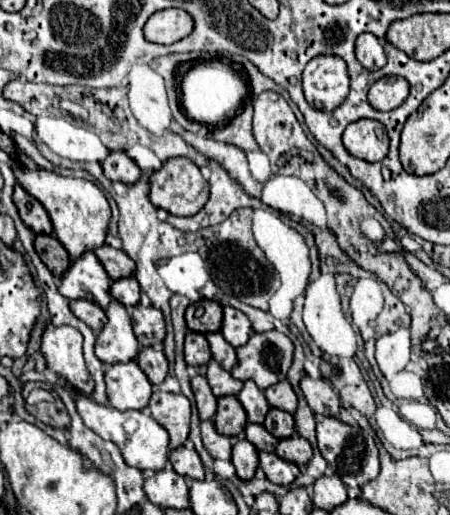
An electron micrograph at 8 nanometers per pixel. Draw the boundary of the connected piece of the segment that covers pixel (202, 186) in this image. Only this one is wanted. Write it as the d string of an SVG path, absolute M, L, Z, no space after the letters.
M173 157L173 159L165 161L165 165L151 175L149 199L155 207L167 209L167 213L171 213L171 215L181 215L181 217L195 215L209 199L209 183L191 159Z

